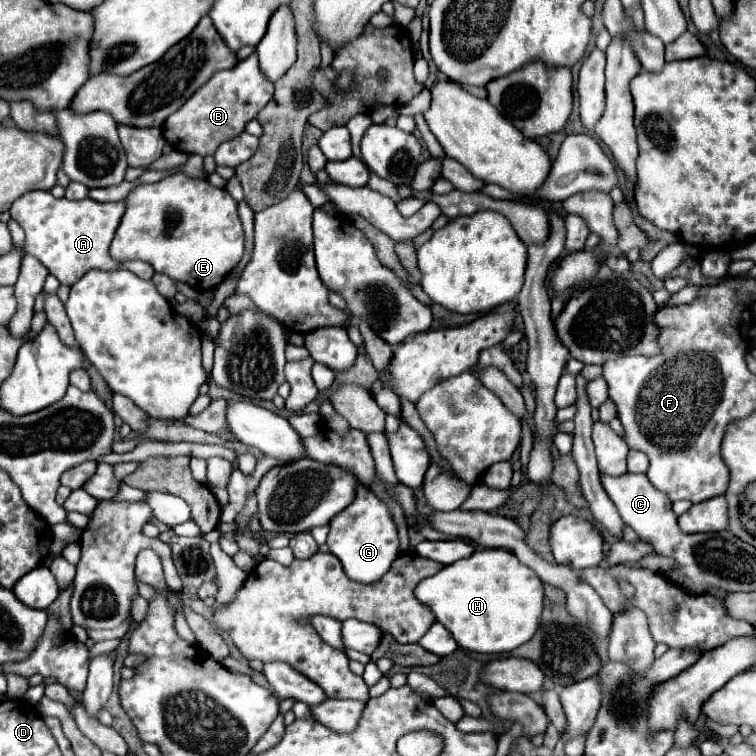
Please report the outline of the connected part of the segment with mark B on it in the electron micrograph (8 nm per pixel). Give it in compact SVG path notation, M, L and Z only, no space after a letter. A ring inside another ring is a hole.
M251 53L245 61L239 61L233 69L215 73L203 87L199 87L187 103L167 117L163 133L167 143L181 153L197 153L201 157L213 155L215 149L229 139L235 139L245 131L245 125L269 103L273 95L273 83L259 69L259 59Z

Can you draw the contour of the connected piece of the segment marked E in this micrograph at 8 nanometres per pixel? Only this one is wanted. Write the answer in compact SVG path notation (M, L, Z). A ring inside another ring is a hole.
M175 173L157 183L137 185L125 203L127 211L111 241L115 261L147 261L157 273L173 281L183 281L197 291L211 291L243 257L243 227L237 203L225 189L209 185L207 179Z

